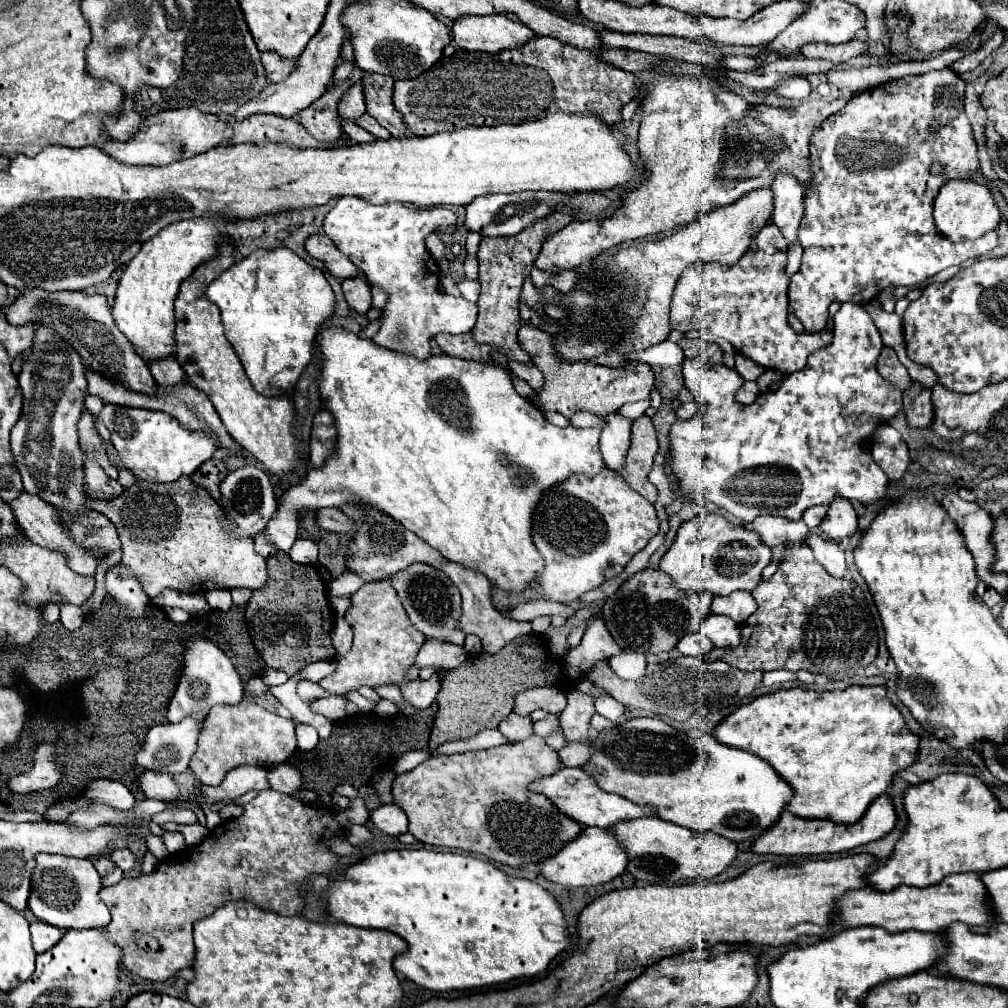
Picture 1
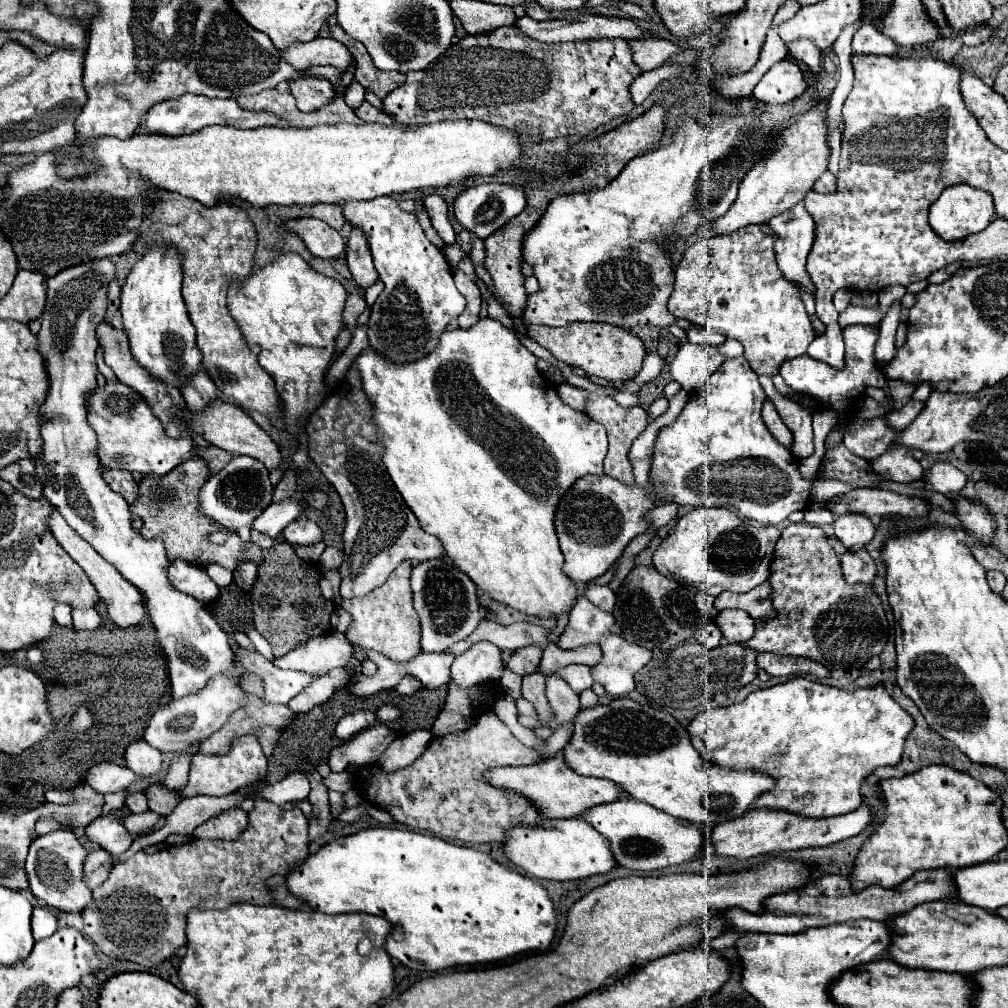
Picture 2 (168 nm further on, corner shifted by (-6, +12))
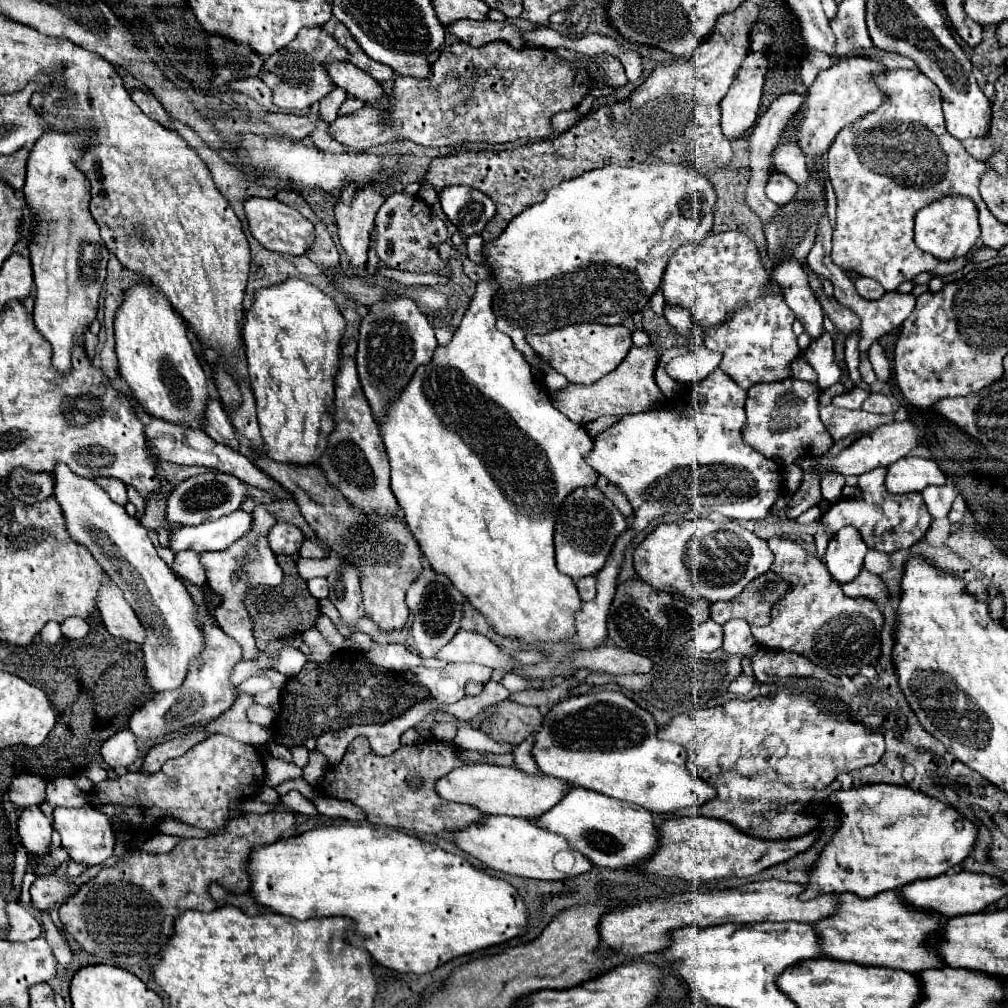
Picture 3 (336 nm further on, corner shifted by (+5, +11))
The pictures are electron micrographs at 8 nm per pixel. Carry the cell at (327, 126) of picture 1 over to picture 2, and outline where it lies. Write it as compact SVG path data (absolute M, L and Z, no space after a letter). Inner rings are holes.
M302 72L300 78L288 82L288 86L296 98L298 110L302 112L318 110L334 98L334 86L328 80L318 76L308 76L306 72Z

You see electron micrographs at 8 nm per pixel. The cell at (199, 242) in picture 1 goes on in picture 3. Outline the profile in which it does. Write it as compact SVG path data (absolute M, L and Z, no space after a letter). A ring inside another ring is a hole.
M133 281L131 287L125 291L123 303L119 305L115 313L115 353L119 359L119 373L127 381L131 393L141 403L141 407L165 421L189 425L189 427L201 427L201 413L205 409L207 383L203 367L193 351L193 345L187 337L185 321L175 313L169 299L157 289L157 285L151 285L151 281Z

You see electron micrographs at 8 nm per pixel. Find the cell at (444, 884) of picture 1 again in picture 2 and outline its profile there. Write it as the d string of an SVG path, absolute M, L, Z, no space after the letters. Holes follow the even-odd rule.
M368 828L368 830L360 830L356 834L350 836L342 836L336 838L332 842L328 842L326 846L322 846L320 850L316 850L314 854L308 854L302 862L298 862L288 874L286 874L286 886L290 890L292 896L300 896L302 902L306 902L312 910L324 912L324 914L344 914L344 912L366 912L366 914L376 914L386 918L392 924L392 932L384 942L384 950L396 958L398 962L402 962L404 966L412 968L412 970L426 970L426 972L438 972L444 968L452 968L452 966L466 966L466 964L486 964L486 962L498 962L528 950L538 950L544 952L548 950L552 938L554 938L554 930L556 930L556 912L554 912L554 904L548 898L546 890L536 884L534 880L504 868L502 864L498 864L496 860L492 860L488 854L478 852L474 848L468 846L456 846L450 844L438 836L430 836L430 834L420 834L420 832L412 832L412 830L398 830L398 828Z

